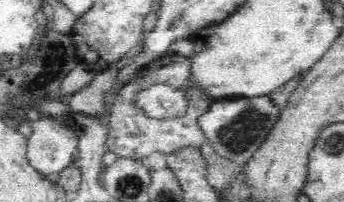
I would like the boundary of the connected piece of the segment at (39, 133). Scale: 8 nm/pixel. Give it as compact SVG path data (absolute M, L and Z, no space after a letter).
M42 115L38 120L32 121L30 125L32 132L27 137L27 157L35 171L45 176L60 174L74 164L78 152L77 137L65 122Z

